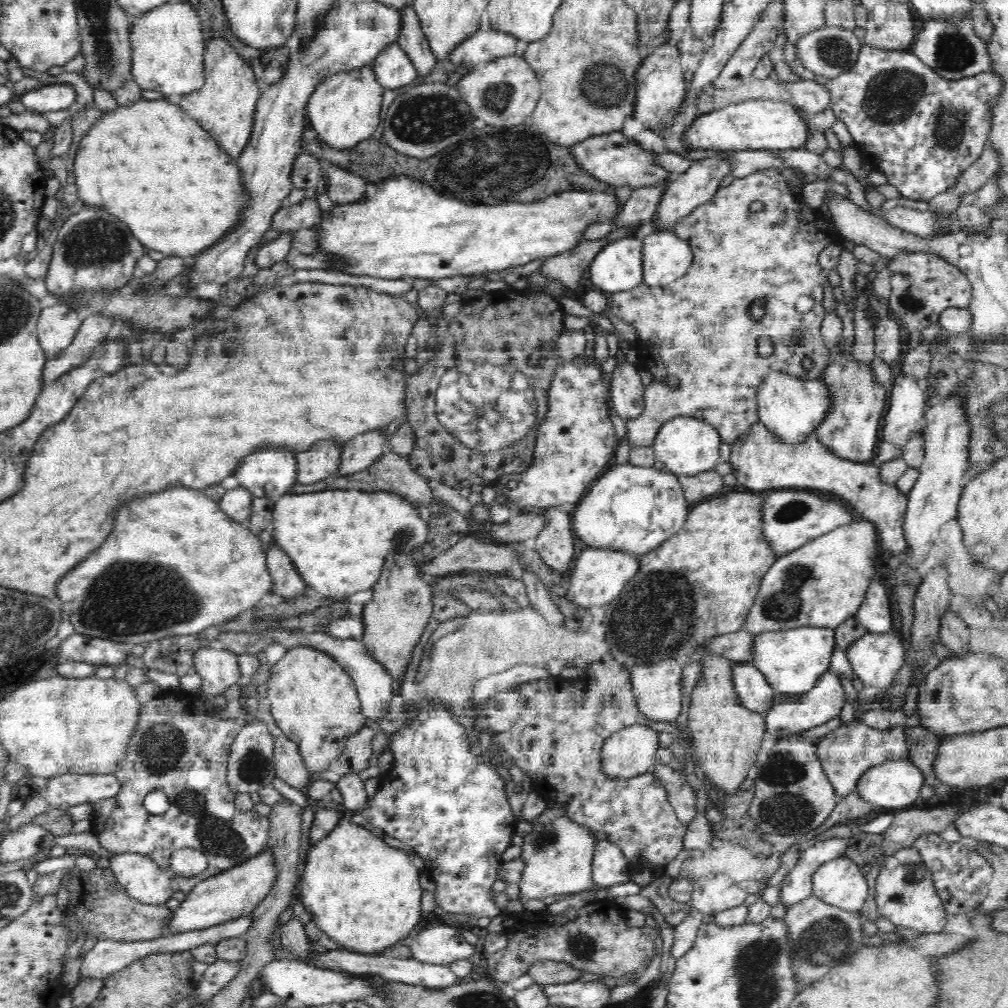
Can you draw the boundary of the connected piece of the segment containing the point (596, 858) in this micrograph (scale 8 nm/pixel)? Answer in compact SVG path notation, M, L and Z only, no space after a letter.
M599 838L592 859L592 878L597 887L612 887L632 880L630 864L618 844Z

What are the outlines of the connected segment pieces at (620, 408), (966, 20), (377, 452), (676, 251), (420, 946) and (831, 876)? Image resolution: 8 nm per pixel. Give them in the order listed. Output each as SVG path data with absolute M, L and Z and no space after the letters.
M624 362L615 368L611 377L611 401L614 412L624 421L634 420L644 412L644 392L637 364Z
M964 15L959 21L924 22L918 31L911 51L932 70L948 80L960 80L992 71L992 59L988 58L988 43L976 35L972 16Z
M370 430L362 432L348 440L342 446L338 476L356 474L372 466L382 455L382 446L386 442L388 431Z
M662 229L643 240L643 283L666 286L689 272L693 253L689 242L670 229Z
M453 923L428 924L407 947L414 960L428 964L450 965L462 958L476 960L478 953L478 949L464 939L462 928Z
M838 856L822 863L812 877L813 895L825 903L857 912L868 898L868 882L854 860Z

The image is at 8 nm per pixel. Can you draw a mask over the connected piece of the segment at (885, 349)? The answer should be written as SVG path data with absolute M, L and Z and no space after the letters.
M890 314L877 323L874 328L875 358L881 358L888 366L895 364L902 353L902 328L899 321Z

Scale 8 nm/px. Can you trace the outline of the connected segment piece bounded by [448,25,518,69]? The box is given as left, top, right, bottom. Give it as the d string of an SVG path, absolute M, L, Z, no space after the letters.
M484 25L466 40L461 41L449 54L448 60L456 66L470 69L480 63L514 55L517 41L513 34L500 32Z

